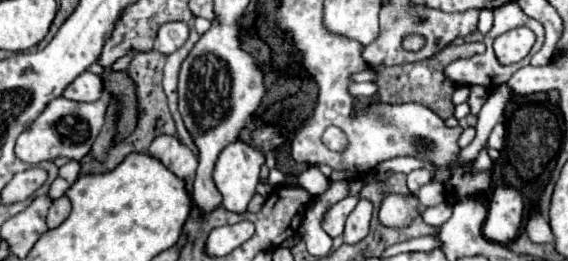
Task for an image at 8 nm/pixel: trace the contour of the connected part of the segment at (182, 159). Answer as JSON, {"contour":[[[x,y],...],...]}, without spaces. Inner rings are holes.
{"contour":[[[158,136],[152,142],[148,154],[160,160],[180,180],[184,180],[186,192],[192,198],[192,182],[194,182],[194,174],[198,166],[196,156],[176,136]]]}

